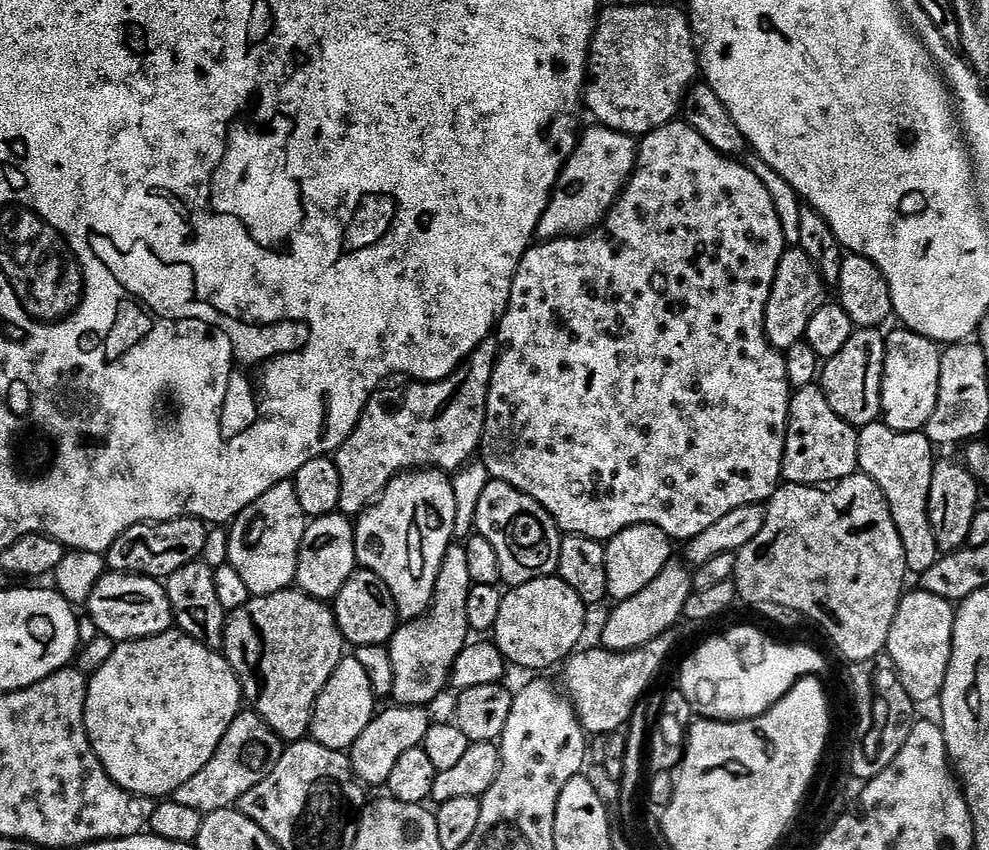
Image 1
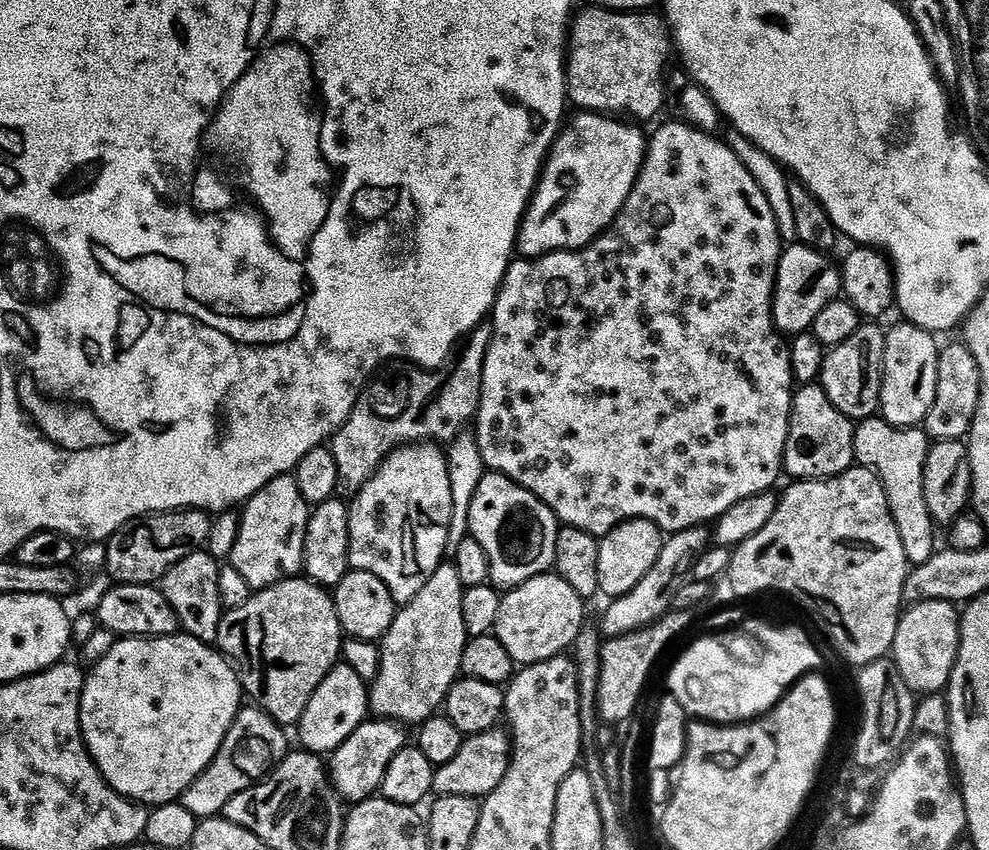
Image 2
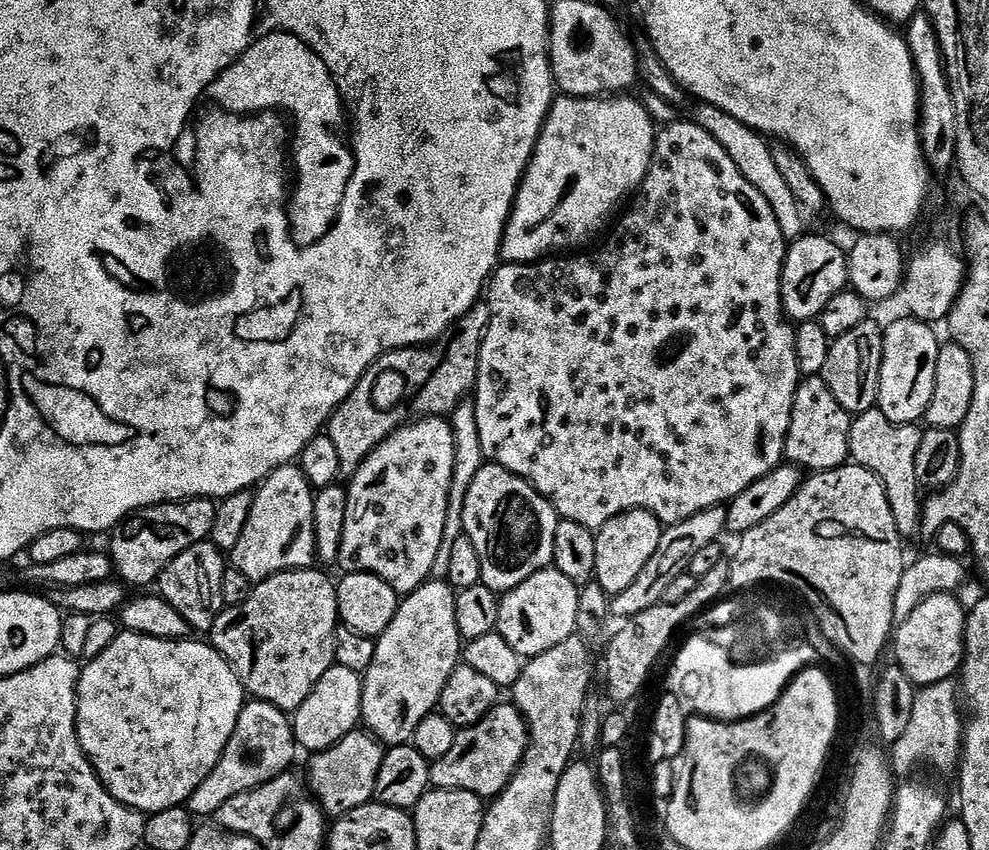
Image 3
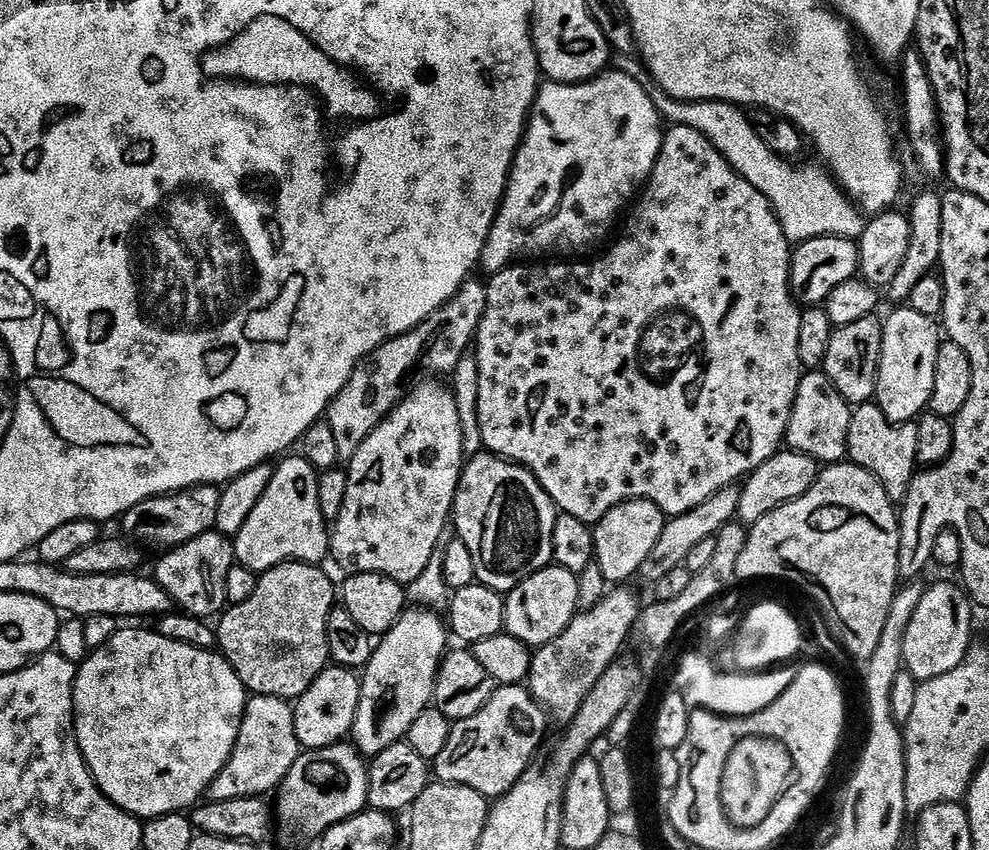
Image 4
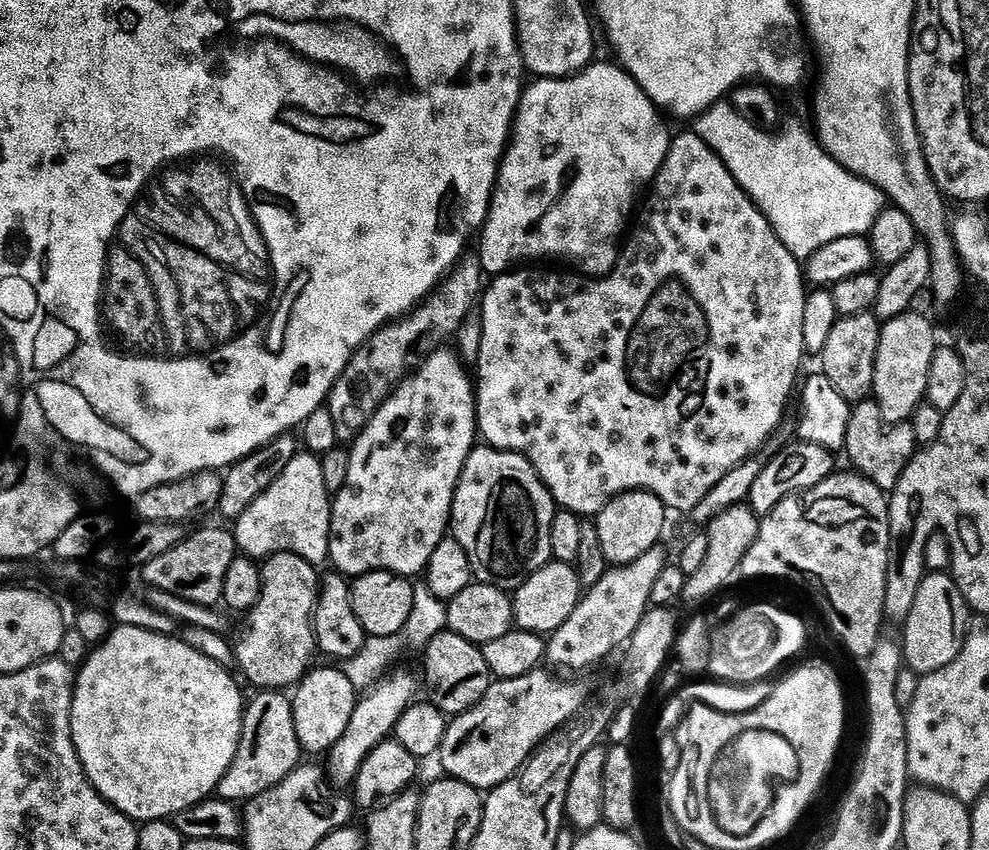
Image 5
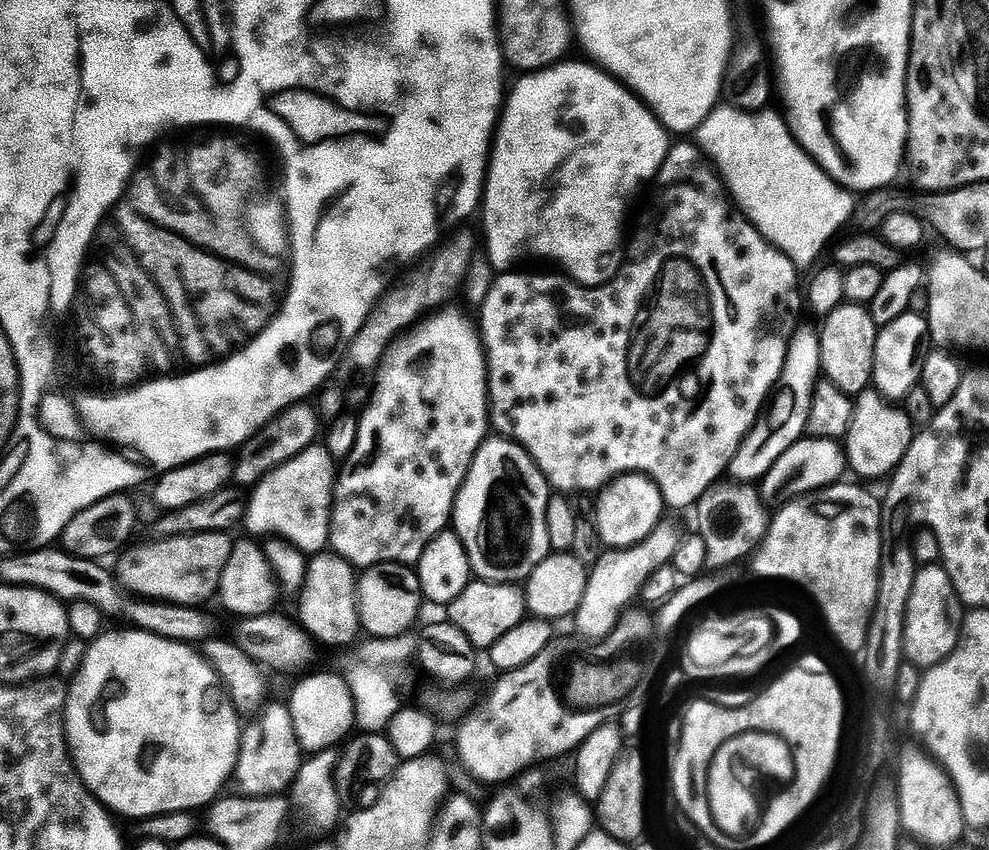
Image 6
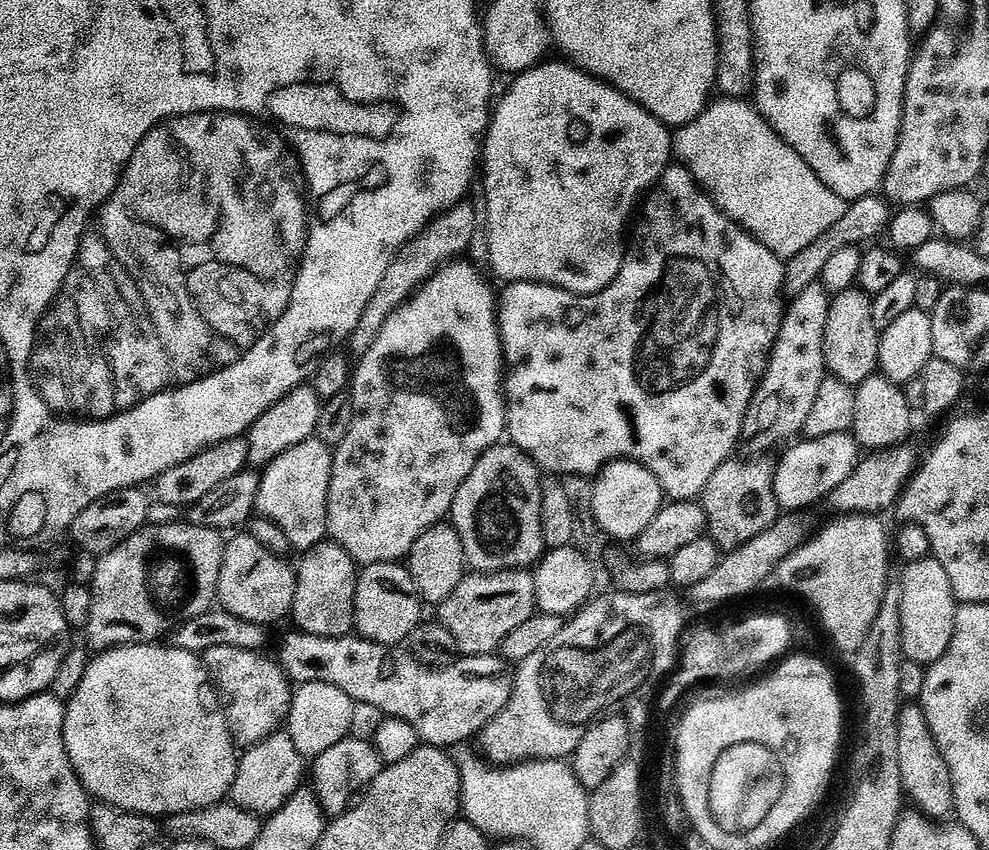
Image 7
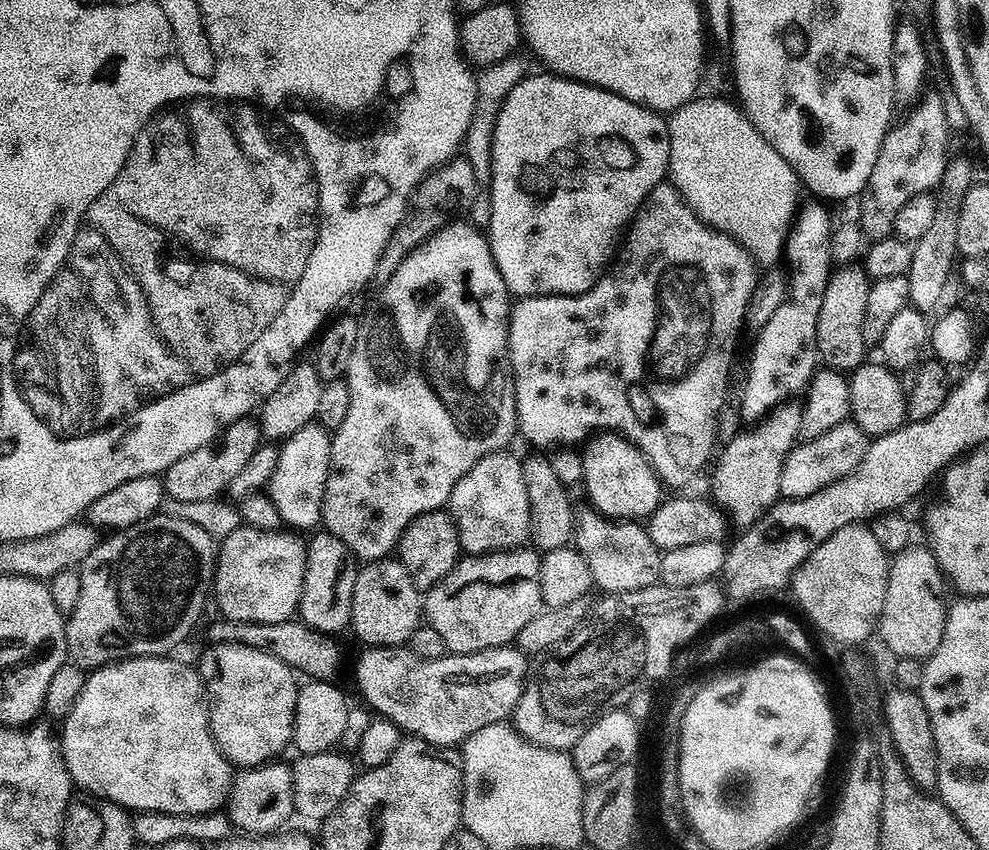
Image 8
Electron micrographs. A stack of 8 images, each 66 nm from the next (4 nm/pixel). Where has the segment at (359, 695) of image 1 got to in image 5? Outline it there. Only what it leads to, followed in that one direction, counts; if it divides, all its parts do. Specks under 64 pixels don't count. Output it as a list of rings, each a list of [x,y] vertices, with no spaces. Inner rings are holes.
[[[328,666],[332,668],[313,667],[308,675],[295,685],[294,693],[291,697],[292,709],[294,710],[294,730],[298,734],[298,742],[301,749],[305,753],[321,752],[327,754],[338,742],[338,738],[342,738],[342,734],[346,734],[346,726],[350,726],[350,718],[356,709],[358,699],[358,691],[351,685],[350,679],[339,667]]]

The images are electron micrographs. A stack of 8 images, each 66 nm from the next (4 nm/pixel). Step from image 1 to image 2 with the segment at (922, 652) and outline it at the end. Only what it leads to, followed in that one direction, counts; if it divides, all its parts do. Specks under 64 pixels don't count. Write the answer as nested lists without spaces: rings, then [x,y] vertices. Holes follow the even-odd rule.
[[[951,599],[924,600],[921,604],[911,605],[901,615],[890,656],[895,660],[906,686],[910,686],[914,693],[940,694],[948,687],[960,649],[961,613],[958,608],[956,612],[955,606]]]

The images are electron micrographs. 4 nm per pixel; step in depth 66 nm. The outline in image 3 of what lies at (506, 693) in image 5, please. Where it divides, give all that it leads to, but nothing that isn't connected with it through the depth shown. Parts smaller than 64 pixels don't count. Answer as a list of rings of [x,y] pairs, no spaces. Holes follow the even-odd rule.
[[[500,702],[484,718],[468,728],[461,728],[454,746],[443,758],[431,761],[431,787],[446,790],[470,790],[482,798],[495,798],[512,781],[528,749],[528,722],[515,703]]]

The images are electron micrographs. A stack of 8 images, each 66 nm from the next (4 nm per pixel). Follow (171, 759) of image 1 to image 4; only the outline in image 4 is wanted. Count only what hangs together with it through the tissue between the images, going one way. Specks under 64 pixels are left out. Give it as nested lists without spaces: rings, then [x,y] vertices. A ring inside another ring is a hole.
[[[121,627],[106,642],[106,646],[95,649],[83,664],[79,665],[74,686],[74,706],[76,707],[76,741],[84,755],[84,761],[92,772],[96,784],[122,810],[141,821],[153,820],[155,816],[165,816],[171,812],[184,812],[191,809],[207,793],[214,778],[224,769],[230,754],[234,750],[234,742],[238,738],[240,723],[244,720],[246,689],[227,660],[219,651],[207,648],[195,648],[183,644],[180,640],[172,640],[163,631],[147,632],[144,628]]]

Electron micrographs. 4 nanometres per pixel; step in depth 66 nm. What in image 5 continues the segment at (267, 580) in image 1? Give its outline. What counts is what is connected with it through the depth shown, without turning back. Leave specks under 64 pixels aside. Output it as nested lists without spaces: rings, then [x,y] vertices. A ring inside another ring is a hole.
[[[297,451],[286,470],[234,521],[236,547],[243,555],[263,562],[279,552],[289,552],[317,566],[329,563],[333,497],[326,488],[322,464],[321,457]]]

